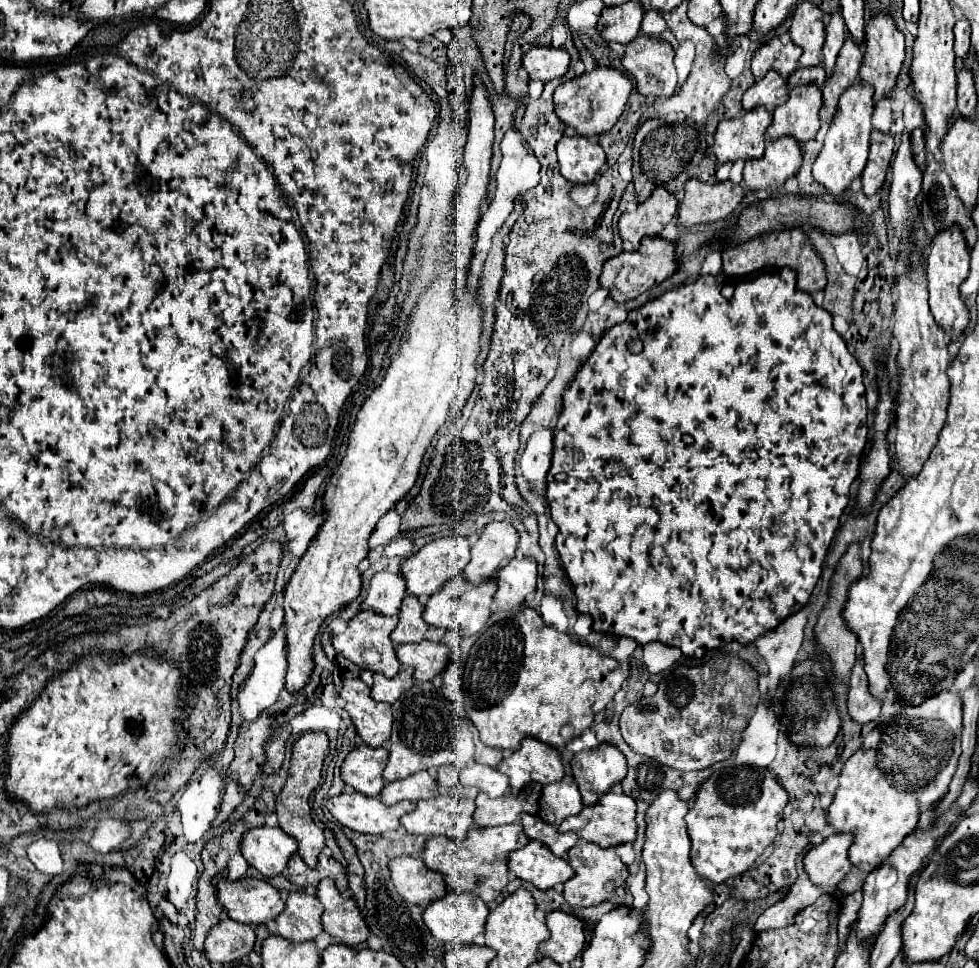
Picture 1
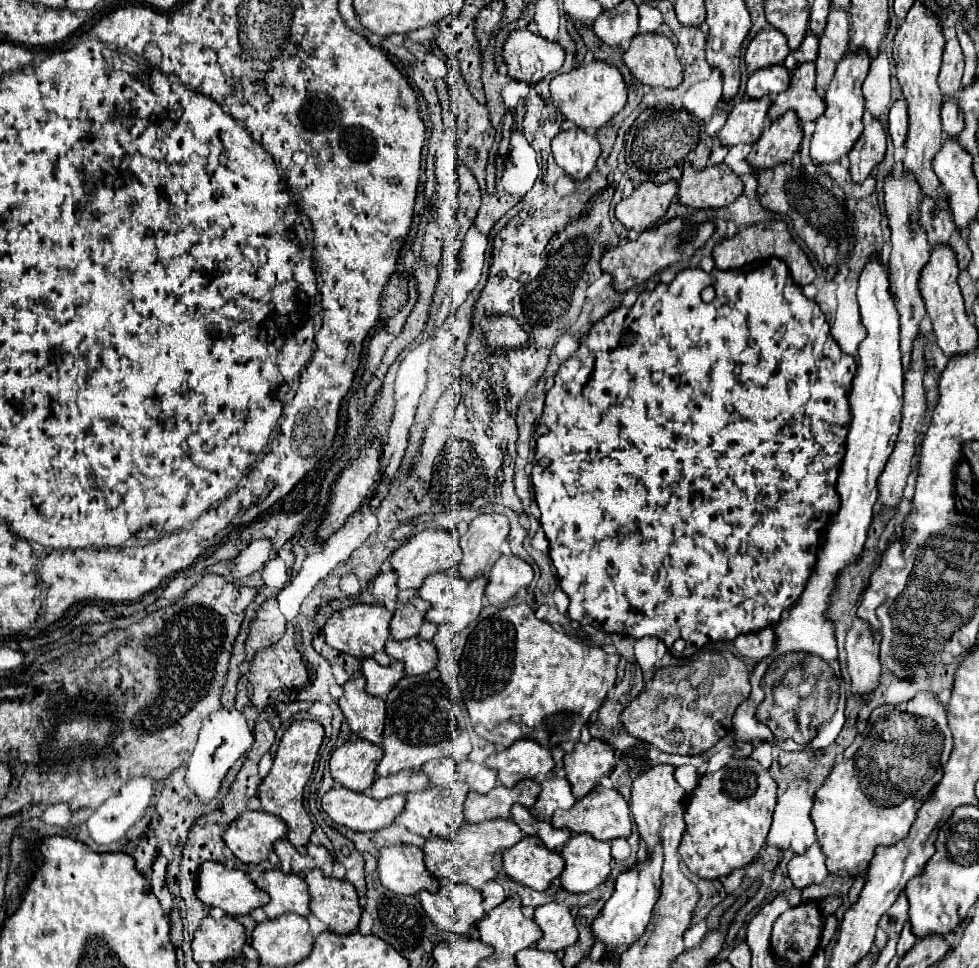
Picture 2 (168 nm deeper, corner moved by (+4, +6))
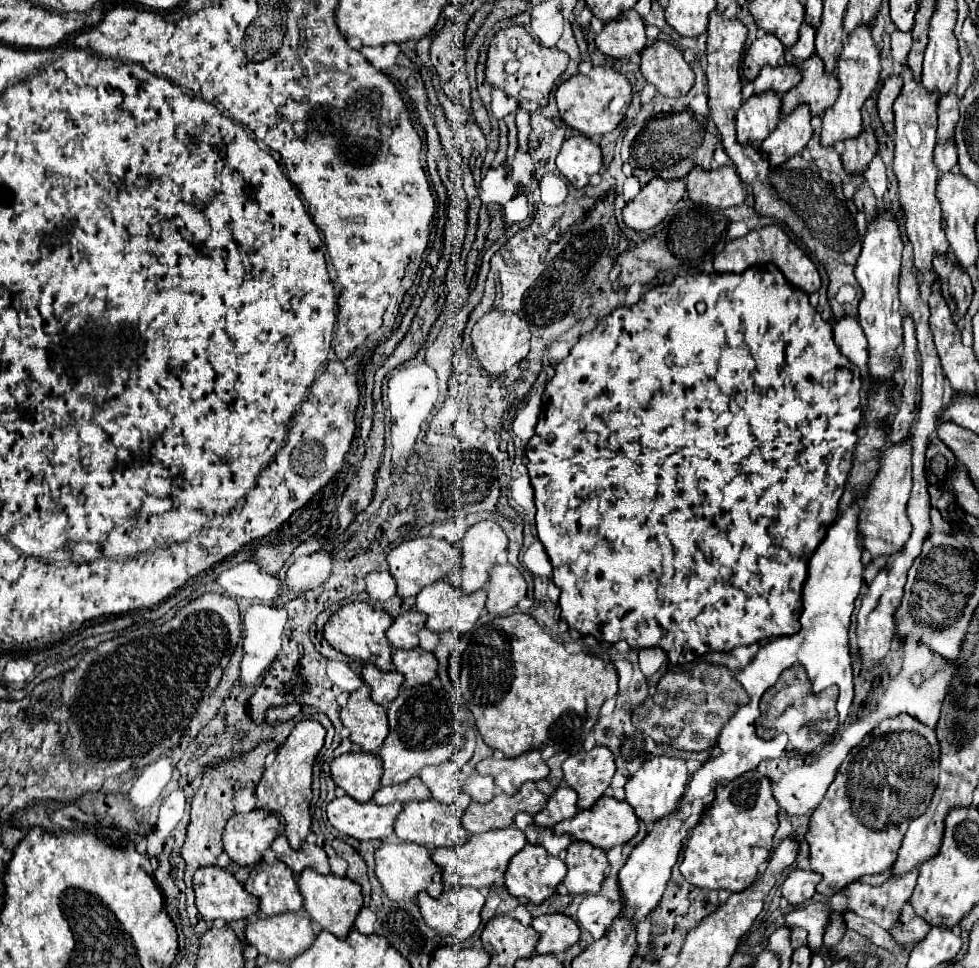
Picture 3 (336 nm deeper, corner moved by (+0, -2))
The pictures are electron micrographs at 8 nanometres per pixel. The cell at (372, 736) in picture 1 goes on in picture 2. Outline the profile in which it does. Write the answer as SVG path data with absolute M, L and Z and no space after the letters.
M362 675L350 677L344 683L344 695L340 697L338 705L350 725L350 729L372 743L382 741L384 731L384 719L386 719L386 707L380 697L372 697L364 689L366 679Z

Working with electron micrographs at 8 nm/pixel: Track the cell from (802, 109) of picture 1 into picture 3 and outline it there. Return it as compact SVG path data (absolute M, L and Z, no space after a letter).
M812 55L802 63L802 81L782 95L782 115L788 115L800 103L808 103L812 115L820 115L838 99L838 91L838 77L826 73L822 59Z

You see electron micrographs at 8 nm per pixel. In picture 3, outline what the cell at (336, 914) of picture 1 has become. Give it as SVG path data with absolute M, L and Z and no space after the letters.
M304 869L298 875L298 887L304 897L304 911L310 915L310 919L318 921L326 931L334 933L336 937L348 935L362 907L362 893L354 881L350 881L348 877L336 877L332 873L320 875L314 869Z

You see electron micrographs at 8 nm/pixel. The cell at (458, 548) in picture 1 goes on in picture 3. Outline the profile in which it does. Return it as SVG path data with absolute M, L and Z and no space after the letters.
M418 537L412 541L404 541L388 553L390 573L396 579L400 597L414 597L422 587L432 585L440 579L446 579L448 573L460 565L460 553L454 545L436 537Z

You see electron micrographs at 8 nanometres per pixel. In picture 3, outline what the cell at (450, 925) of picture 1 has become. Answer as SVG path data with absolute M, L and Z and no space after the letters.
M458 887L444 891L438 899L420 893L416 901L424 921L441 935L454 935L457 940L464 941L480 925L484 897L478 889Z

